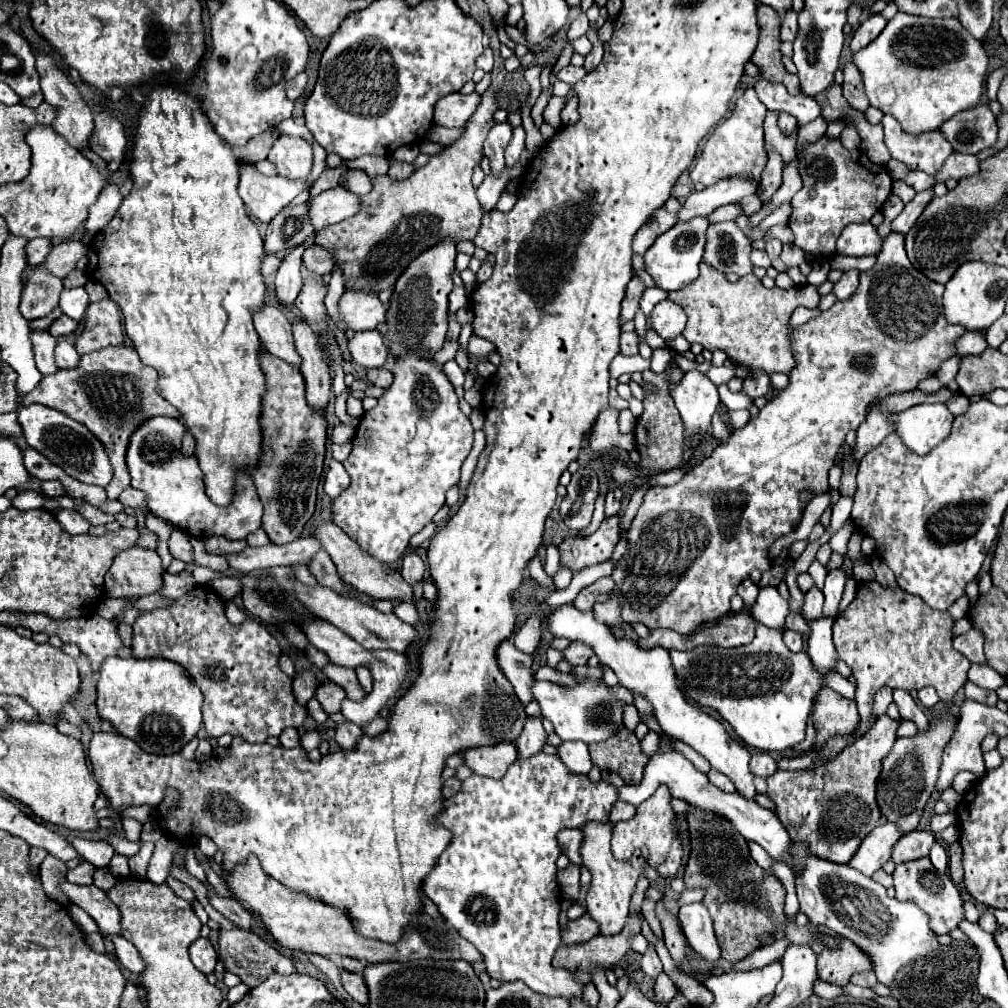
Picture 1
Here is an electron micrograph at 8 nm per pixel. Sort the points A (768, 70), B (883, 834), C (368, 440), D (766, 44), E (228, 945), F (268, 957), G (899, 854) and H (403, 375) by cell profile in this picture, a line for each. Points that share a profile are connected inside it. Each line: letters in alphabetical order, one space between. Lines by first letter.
A D
B
C H
E F
G

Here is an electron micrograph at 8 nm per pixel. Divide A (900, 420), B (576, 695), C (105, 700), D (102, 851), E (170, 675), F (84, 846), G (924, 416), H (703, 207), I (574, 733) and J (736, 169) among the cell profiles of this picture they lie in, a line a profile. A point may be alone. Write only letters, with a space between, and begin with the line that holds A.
A G
B I
C E
D F
H
J

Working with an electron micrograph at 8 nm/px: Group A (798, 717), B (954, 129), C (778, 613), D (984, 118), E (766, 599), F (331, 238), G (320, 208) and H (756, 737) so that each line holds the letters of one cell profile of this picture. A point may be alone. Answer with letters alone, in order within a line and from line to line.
A H
B D
C E
F
G

